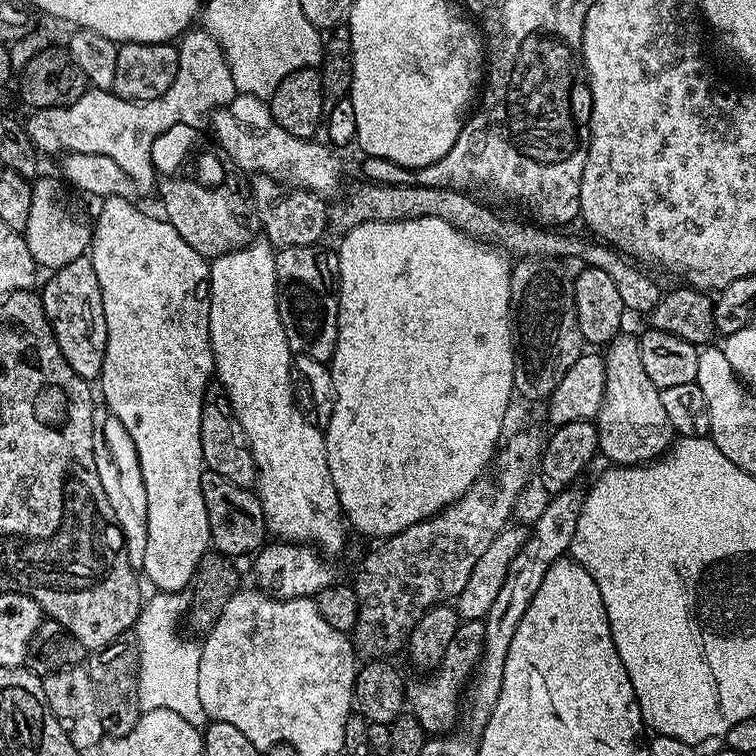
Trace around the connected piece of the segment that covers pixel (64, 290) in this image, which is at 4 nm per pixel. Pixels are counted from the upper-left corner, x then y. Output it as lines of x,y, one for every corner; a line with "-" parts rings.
83,255
74,258
74,262
55,269
49,276
52,277
44,284
42,299
44,313
58,342
58,350
62,350
62,358
70,362
70,370
74,370
74,374
78,374
83,380
95,381
102,370
106,350
106,318
102,310
102,290
98,286
98,274
94,274
91,259

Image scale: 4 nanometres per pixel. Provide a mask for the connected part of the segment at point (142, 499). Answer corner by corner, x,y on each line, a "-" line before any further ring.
104,410
97,411
93,415
92,441
94,466
98,466
98,478
102,481
102,490
106,490
106,498
109,499
110,506
114,510
116,524
124,535
124,549
128,560
133,568
143,569
148,537
148,503
136,447
128,436
128,431
124,429
124,424

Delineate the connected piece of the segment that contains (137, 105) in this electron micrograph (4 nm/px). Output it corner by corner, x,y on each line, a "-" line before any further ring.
189,30
179,37
178,70
175,72
174,82
167,88
166,92
158,99
144,101
134,101
122,99
111,90
102,88
92,88
85,90
77,100
69,104
63,104
57,108
42,108
31,113
28,124
26,120
26,131
32,146
37,153
58,152
64,154
77,152
78,154
102,154
114,158
122,170
131,178
132,184
141,193
153,191
157,183
157,165
151,158
151,144
160,133
168,130
171,125
185,123
197,127
202,114
207,115
211,110
215,110
230,103
238,93
234,86
234,78
230,74
230,66
226,62
224,52
220,49
220,41
207,30

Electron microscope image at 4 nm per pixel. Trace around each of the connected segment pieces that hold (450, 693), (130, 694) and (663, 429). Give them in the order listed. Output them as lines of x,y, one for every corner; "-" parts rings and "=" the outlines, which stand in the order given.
465,620
454,634
454,642
450,642
450,650
442,658
440,667
435,669
433,680
424,680
421,684
409,683
406,688
406,704
411,715
416,717
424,729
436,734
452,720
456,712
456,687
460,680
470,677
477,671
483,654
483,620
=
121,638
105,648
93,651
86,664
90,682
94,682
94,698
98,702
98,718
105,737
130,734
142,711
138,702
140,649
131,639
=
621,334
615,336
603,349
604,365
606,366
606,394
602,398
602,406
598,410
596,419
596,433
598,434
598,449
601,457
608,459
612,466
622,464
648,464
651,460
658,460
674,443
674,433
670,426
670,418
662,406
660,389
650,382
650,374
642,367
642,350
640,341
635,335

